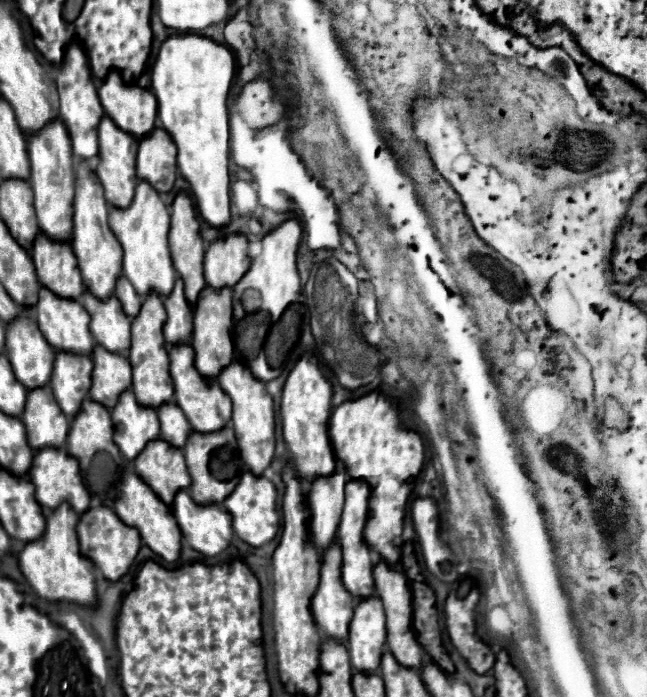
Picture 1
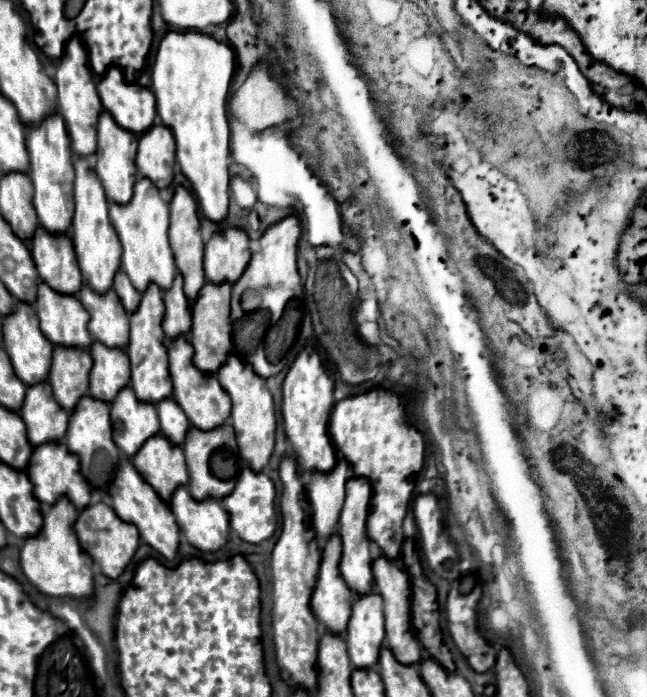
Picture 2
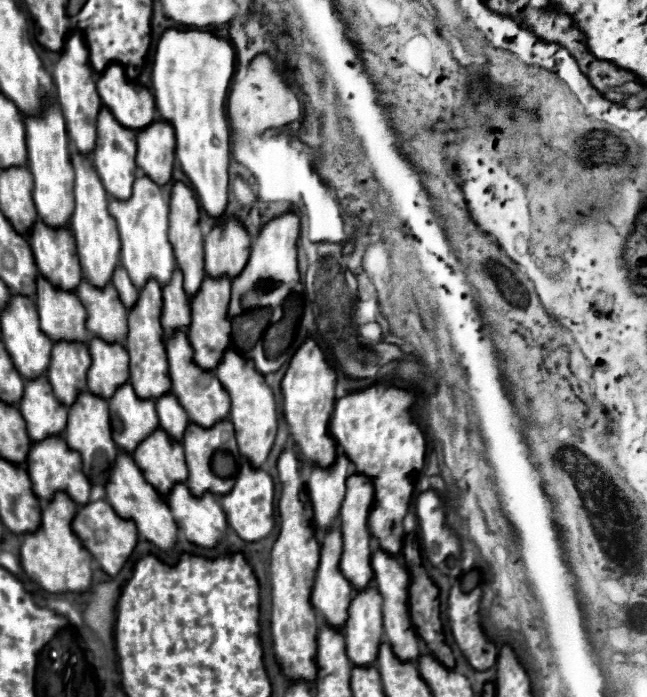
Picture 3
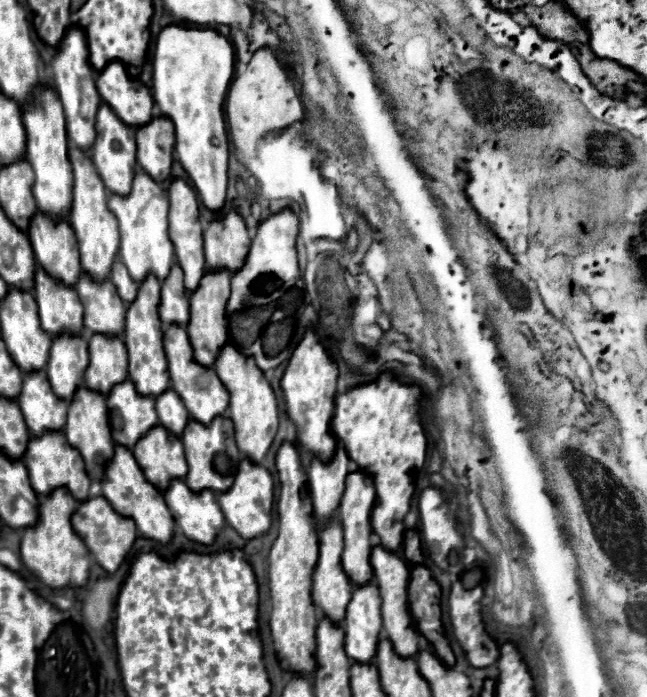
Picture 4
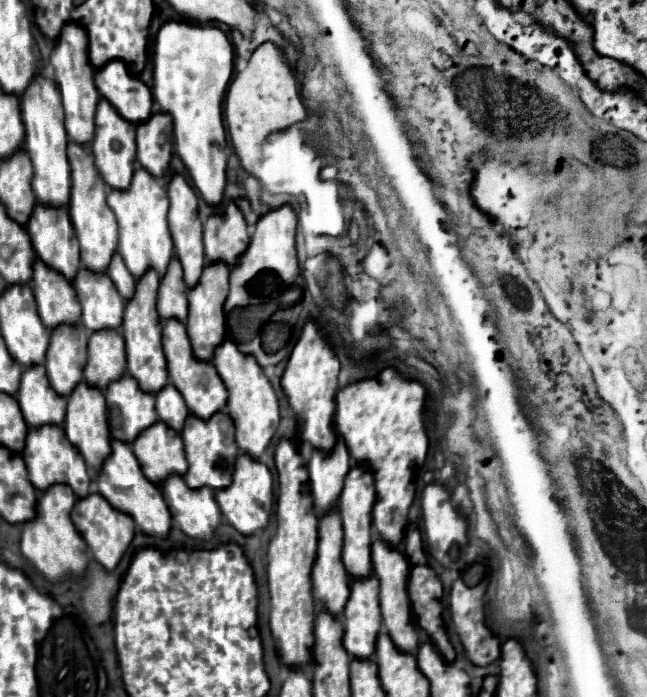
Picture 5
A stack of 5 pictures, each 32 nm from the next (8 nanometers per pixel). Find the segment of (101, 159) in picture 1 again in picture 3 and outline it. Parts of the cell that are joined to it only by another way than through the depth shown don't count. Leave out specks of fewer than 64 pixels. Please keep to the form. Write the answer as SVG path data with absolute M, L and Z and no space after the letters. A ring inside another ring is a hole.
M100 108L100 116L96 118L96 148L92 150L92 158L94 158L94 166L96 172L106 188L106 192L114 198L126 200L132 194L132 184L136 178L136 132L132 132L130 128L120 128L120 124L116 124L116 118L112 116L112 112L108 112L108 108Z

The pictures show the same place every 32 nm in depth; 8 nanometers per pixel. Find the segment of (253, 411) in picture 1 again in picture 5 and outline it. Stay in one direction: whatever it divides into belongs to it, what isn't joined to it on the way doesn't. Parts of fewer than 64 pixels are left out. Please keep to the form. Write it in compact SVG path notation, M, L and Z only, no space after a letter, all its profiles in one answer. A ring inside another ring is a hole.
M224 338L224 342L216 346L212 362L228 390L228 404L226 404L224 412L232 418L232 422L236 426L236 444L242 452L246 452L258 460L278 428L280 416L278 416L276 392L270 384L270 380L266 378L262 366L256 362L256 358L250 354L238 352L236 344L228 338Z

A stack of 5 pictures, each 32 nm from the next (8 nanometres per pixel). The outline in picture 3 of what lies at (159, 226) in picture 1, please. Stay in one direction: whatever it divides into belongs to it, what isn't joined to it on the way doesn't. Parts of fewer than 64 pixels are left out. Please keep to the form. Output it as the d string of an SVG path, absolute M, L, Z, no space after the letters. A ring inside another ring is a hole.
M140 174L134 180L132 196L128 200L110 198L108 210L114 216L120 234L120 262L134 286L140 290L148 278L156 278L162 286L168 284L172 270L176 268L176 258L168 240L168 200L164 200L162 188Z

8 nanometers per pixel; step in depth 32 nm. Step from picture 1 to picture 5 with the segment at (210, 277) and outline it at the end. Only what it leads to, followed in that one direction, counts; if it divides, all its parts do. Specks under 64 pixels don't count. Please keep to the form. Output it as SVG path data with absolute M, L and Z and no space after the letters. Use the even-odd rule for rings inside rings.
M232 200L224 206L224 212L214 212L204 222L204 254L208 262L224 260L228 266L234 266L248 242L248 224Z

